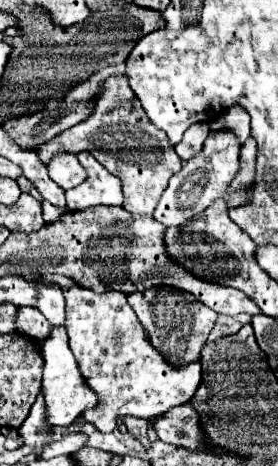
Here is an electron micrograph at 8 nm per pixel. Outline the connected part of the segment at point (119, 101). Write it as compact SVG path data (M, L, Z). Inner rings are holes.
M124 75L106 79L104 85L104 101L100 101L94 109L94 113L74 125L72 129L62 131L60 135L52 137L50 141L36 147L40 163L48 165L54 155L60 153L74 153L88 151L94 155L94 159L106 167L114 177L122 181L122 193L124 203L122 207L130 213L138 215L152 215L160 195L168 187L168 179L182 169L182 159L176 155L176 151L168 145L166 133L162 133L152 121L146 117L146 111L142 109L142 103L138 97L134 97L128 79Z

